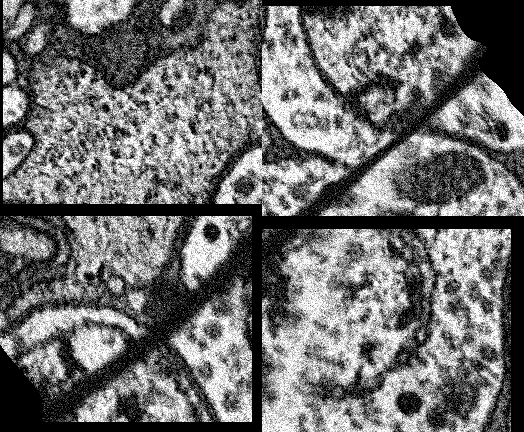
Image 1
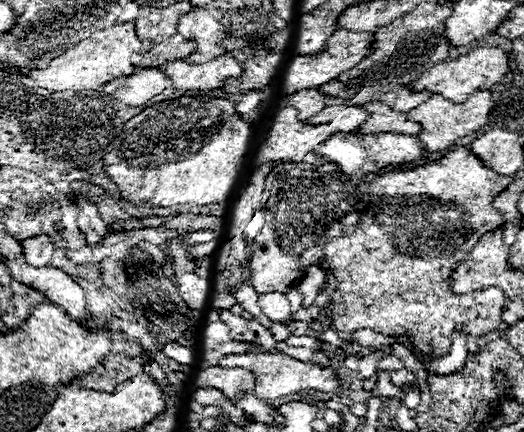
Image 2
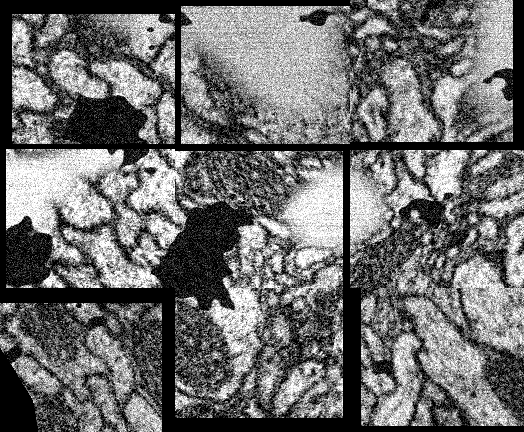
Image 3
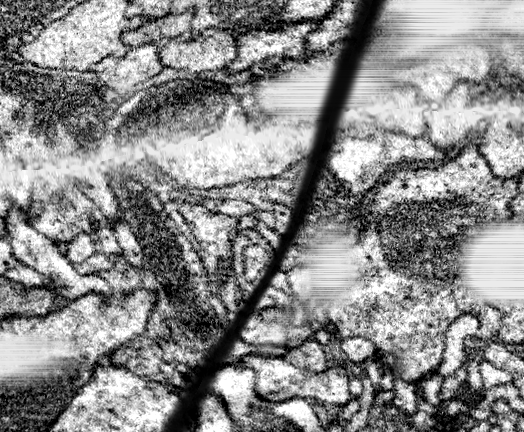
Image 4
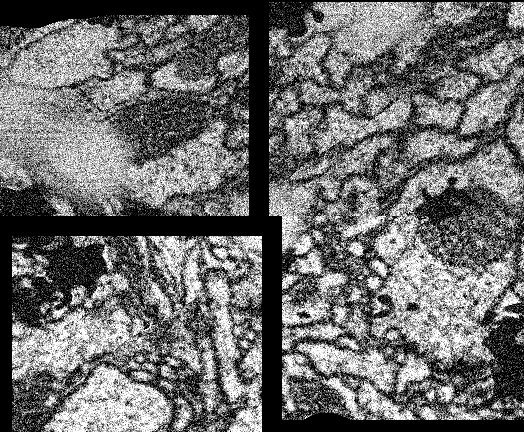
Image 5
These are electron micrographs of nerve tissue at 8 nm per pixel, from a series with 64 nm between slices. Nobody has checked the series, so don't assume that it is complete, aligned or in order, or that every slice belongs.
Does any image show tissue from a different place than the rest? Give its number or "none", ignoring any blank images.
1

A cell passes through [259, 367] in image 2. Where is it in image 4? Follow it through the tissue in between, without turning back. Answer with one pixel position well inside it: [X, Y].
[279, 381]

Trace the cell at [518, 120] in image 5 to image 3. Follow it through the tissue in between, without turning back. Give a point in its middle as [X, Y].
[105, 29]

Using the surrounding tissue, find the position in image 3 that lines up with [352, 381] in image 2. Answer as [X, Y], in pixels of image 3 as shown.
[391, 54]

